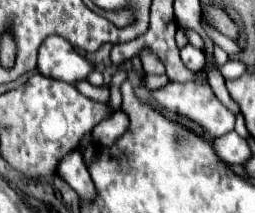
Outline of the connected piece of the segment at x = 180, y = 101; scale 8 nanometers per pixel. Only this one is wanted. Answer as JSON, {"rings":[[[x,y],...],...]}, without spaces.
{"rings":[[[168,83],[166,87],[156,89],[156,91],[152,89],[148,93],[158,103],[160,109],[174,111],[176,115],[182,115],[182,117],[198,123],[202,129],[208,131],[210,139],[234,130],[235,115],[216,99],[216,95],[212,93],[208,83]]]}

